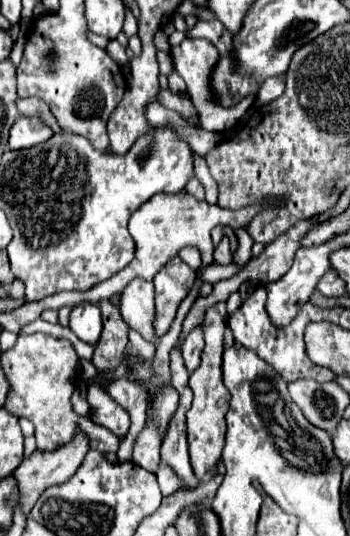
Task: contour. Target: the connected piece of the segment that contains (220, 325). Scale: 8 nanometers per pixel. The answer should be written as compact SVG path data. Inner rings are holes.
M218 302L212 308L208 308L204 318L204 352L202 362L198 366L198 378L190 378L190 388L194 392L192 408L186 412L188 418L188 444L190 444L190 464L196 474L196 478L204 478L212 472L216 472L218 462L222 460L222 448L224 448L224 434L226 434L226 412L228 412L228 390L222 384L222 336L226 330L226 302Z

